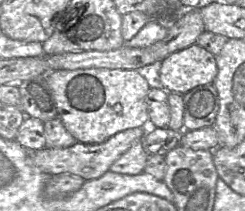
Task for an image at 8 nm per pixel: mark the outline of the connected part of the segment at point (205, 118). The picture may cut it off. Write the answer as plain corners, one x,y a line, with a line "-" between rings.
213,83
183,94
183,128
194,131
214,126
219,111
219,96

